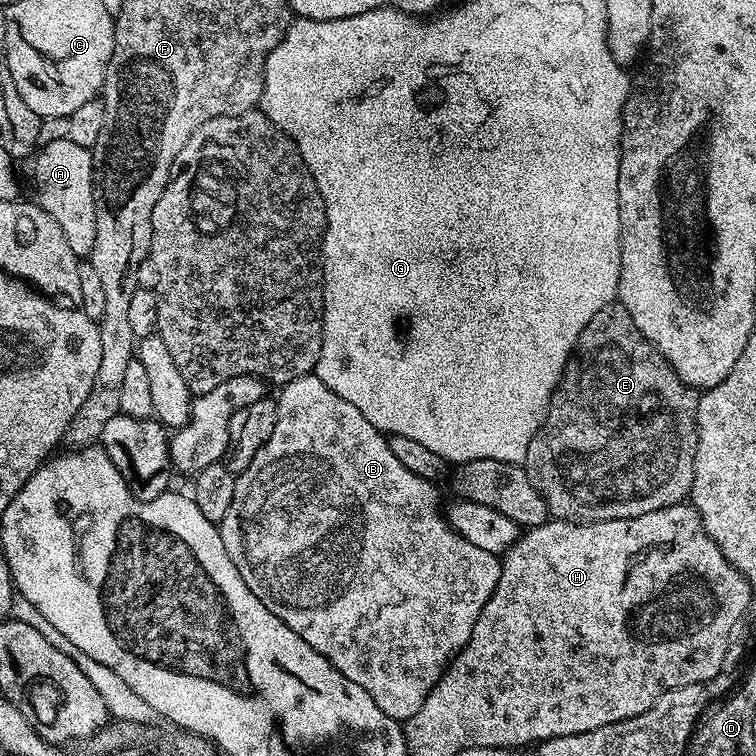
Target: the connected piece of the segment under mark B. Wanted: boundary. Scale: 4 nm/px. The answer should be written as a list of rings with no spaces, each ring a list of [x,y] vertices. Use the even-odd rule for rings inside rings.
[[[309,374],[302,378],[294,378],[289,384],[283,385],[279,392],[280,396],[278,395],[276,400],[278,422],[274,426],[274,434],[270,434],[270,438],[266,438],[262,450],[258,450],[258,454],[254,454],[254,462],[250,462],[248,469],[236,476],[234,502],[230,502],[230,510],[226,510],[226,518],[222,518],[218,525],[222,546],[226,546],[226,554],[230,554],[230,562],[234,562],[234,566],[238,566],[238,574],[242,574],[242,582],[246,582],[246,586],[250,586],[250,590],[254,590],[254,594],[260,599],[262,606],[266,606],[266,610],[270,610],[270,614],[282,618],[282,622],[286,622],[286,626],[290,626],[290,630],[294,630],[294,634],[298,634],[298,638],[302,638],[311,648],[318,650],[318,654],[327,658],[343,676],[350,678],[350,682],[358,682],[358,686],[362,686],[362,690],[366,690],[366,694],[370,694],[370,698],[374,698],[374,702],[378,706],[378,710],[382,710],[382,714],[403,722],[414,714],[418,714],[422,702],[426,702],[430,690],[439,682],[440,676],[448,667],[452,657],[468,644],[470,634],[474,630],[474,622],[478,618],[478,614],[482,614],[482,606],[486,606],[490,594],[494,594],[494,588],[498,586],[501,557],[490,554],[490,550],[481,550],[479,546],[474,546],[466,538],[462,538],[462,534],[454,531],[448,525],[445,513],[442,511],[442,504],[440,508],[440,492],[436,489],[437,485],[426,478],[418,478],[418,474],[406,470],[406,466],[402,466],[402,462],[398,462],[394,450],[390,450],[388,436],[379,432],[368,421],[366,414],[362,414],[362,410],[358,410],[358,406],[346,402],[346,398],[338,398],[338,394],[334,394],[334,390],[330,390],[330,386],[326,386],[326,382],[322,382],[314,374]]]

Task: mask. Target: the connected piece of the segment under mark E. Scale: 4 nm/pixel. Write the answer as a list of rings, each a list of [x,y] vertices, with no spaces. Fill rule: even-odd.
[[[618,302],[602,306],[602,310],[598,310],[598,314],[594,314],[594,318],[590,318],[590,322],[586,322],[586,330],[582,330],[576,348],[572,351],[572,357],[569,358],[568,365],[564,367],[564,377],[560,379],[560,384],[552,394],[546,418],[538,430],[538,434],[534,434],[522,465],[528,472],[530,482],[534,482],[538,494],[542,494],[548,507],[549,517],[575,524],[593,524],[603,520],[638,518],[638,514],[646,514],[650,510],[662,510],[666,506],[685,503],[689,499],[694,482],[696,411],[699,401],[700,396],[697,389],[684,384],[682,378],[678,378],[674,366],[670,366],[670,362],[666,362],[662,353],[640,333],[638,326],[634,326],[634,318],[630,318],[626,306],[622,306]]]

